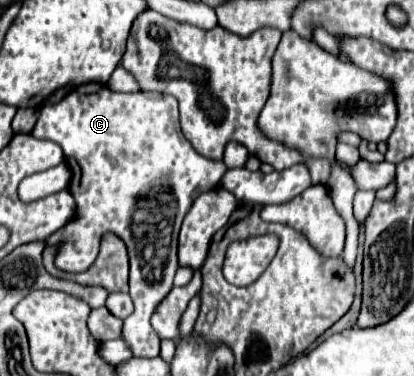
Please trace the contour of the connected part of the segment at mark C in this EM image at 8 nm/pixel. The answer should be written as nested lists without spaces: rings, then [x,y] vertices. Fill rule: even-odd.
[[[83,83],[69,91],[59,103],[47,103],[39,113],[31,135],[47,137],[61,145],[65,161],[73,173],[69,191],[77,201],[77,215],[47,241],[47,245],[59,245],[55,265],[63,271],[85,271],[97,257],[97,241],[101,239],[101,235],[105,231],[117,233],[125,241],[129,251],[129,295],[135,305],[135,311],[123,321],[123,339],[131,347],[135,357],[157,357],[161,339],[151,327],[151,315],[173,289],[173,275],[179,267],[177,237],[181,221],[201,193],[211,191],[219,185],[221,177],[227,171],[225,163],[205,159],[203,155],[197,155],[197,151],[193,151],[191,143],[179,131],[179,111],[173,97],[161,93],[115,93],[101,83]],[[149,195],[153,195],[157,205],[165,201],[165,207],[169,207],[165,211],[169,213],[157,213],[155,221],[151,221],[151,217],[137,219],[139,209],[143,209],[141,203],[149,199]]]

